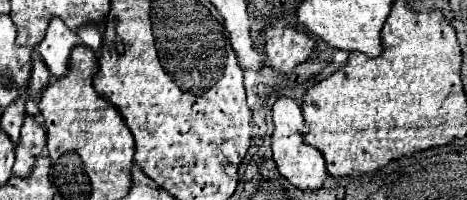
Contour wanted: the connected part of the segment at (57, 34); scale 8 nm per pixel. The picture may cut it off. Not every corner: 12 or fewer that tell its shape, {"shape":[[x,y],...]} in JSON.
{"shape":[[57,16],[49,20],[39,54],[53,78],[67,74],[79,42]]}

